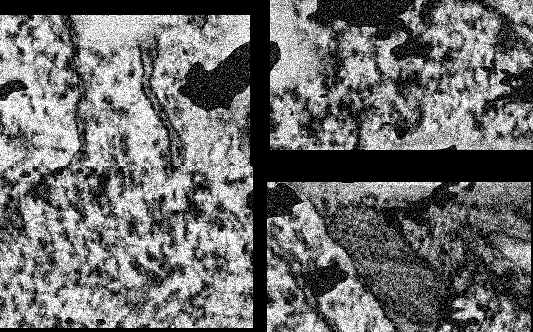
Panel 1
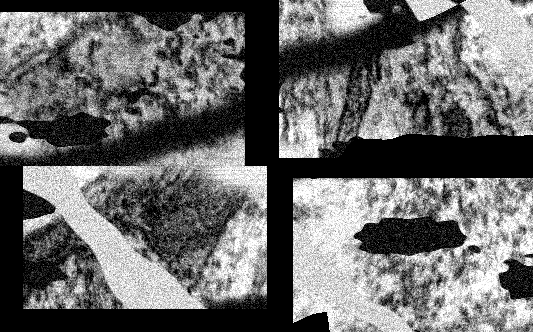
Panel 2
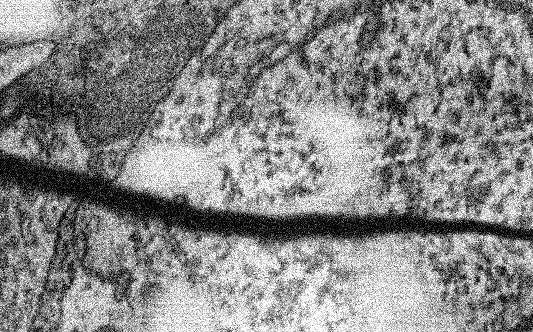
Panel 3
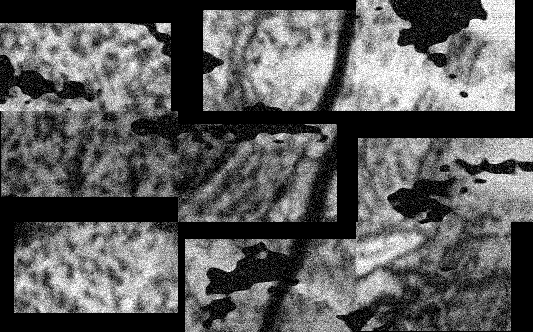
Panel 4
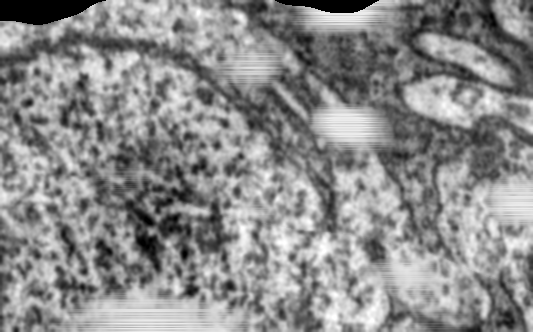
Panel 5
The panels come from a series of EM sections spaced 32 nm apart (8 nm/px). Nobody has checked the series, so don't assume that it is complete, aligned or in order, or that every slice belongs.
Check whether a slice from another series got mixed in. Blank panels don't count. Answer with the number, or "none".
none

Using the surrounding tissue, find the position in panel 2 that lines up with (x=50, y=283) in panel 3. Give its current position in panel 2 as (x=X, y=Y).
(x=346, y=104)

